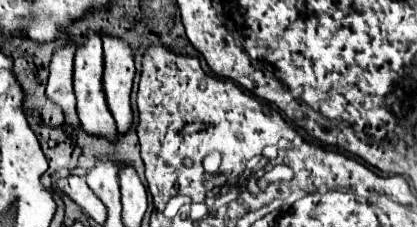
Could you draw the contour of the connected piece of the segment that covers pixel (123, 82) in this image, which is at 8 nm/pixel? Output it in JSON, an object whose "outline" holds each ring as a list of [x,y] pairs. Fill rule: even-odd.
{"outline":[[[102,37],[104,41],[104,77],[102,87],[108,109],[116,119],[120,135],[126,135],[134,125],[134,113],[130,107],[130,89],[134,77],[134,59],[126,41],[114,37]]]}

